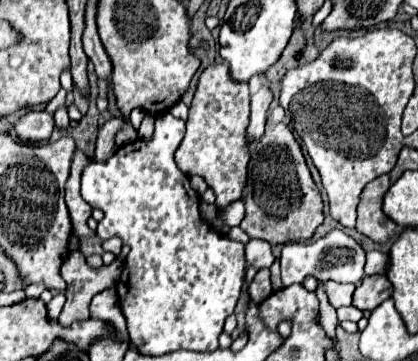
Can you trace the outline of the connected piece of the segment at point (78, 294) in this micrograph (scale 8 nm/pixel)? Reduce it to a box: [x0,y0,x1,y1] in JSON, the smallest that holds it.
[59,251,121,327]

